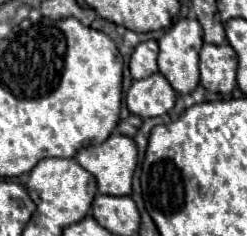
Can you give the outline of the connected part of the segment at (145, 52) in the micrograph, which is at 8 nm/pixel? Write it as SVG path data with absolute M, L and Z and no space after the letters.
M145 41L135 47L135 51L131 55L131 63L129 63L133 79L145 79L159 71L157 69L157 53L159 53L157 41Z

